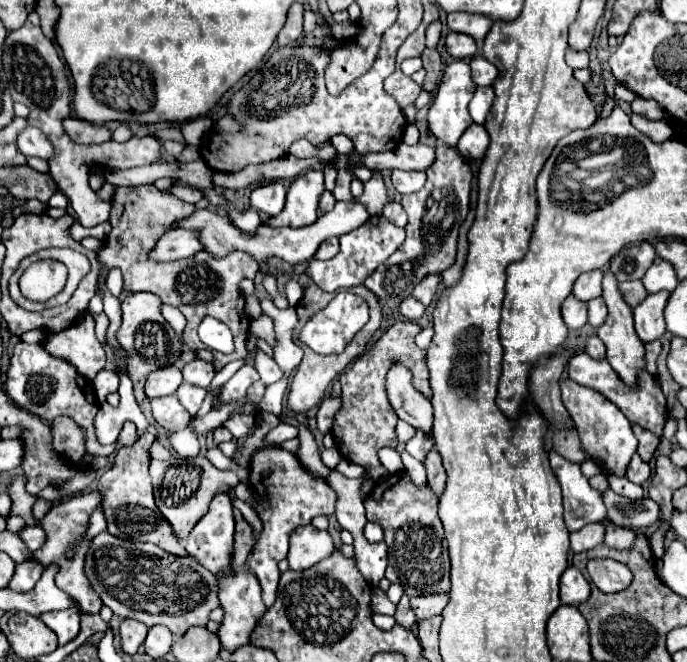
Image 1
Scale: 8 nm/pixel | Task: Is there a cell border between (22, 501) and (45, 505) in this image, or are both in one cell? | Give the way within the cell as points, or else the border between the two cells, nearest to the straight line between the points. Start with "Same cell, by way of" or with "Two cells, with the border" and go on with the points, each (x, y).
Two cells, with the border (36, 499), (31, 512), (31, 514), (33, 515), (33, 519), (36, 521), (36, 525)

